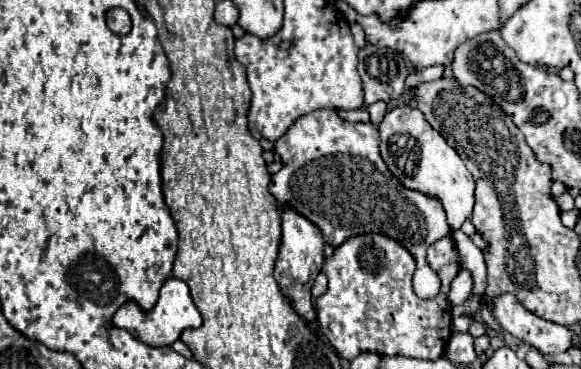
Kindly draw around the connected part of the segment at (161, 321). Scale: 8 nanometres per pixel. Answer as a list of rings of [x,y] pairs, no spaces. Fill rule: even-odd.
[[[168,278],[160,290],[160,298],[156,302],[156,306],[144,314],[142,310],[138,310],[136,304],[128,302],[124,304],[112,318],[114,326],[128,330],[132,336],[136,336],[138,340],[142,340],[144,344],[152,346],[152,348],[160,348],[160,346],[170,346],[172,342],[176,342],[180,338],[180,334],[188,328],[200,328],[202,326],[202,316],[198,312],[198,308],[194,306],[192,298],[190,298],[190,290],[188,286],[178,280],[178,278]]]

